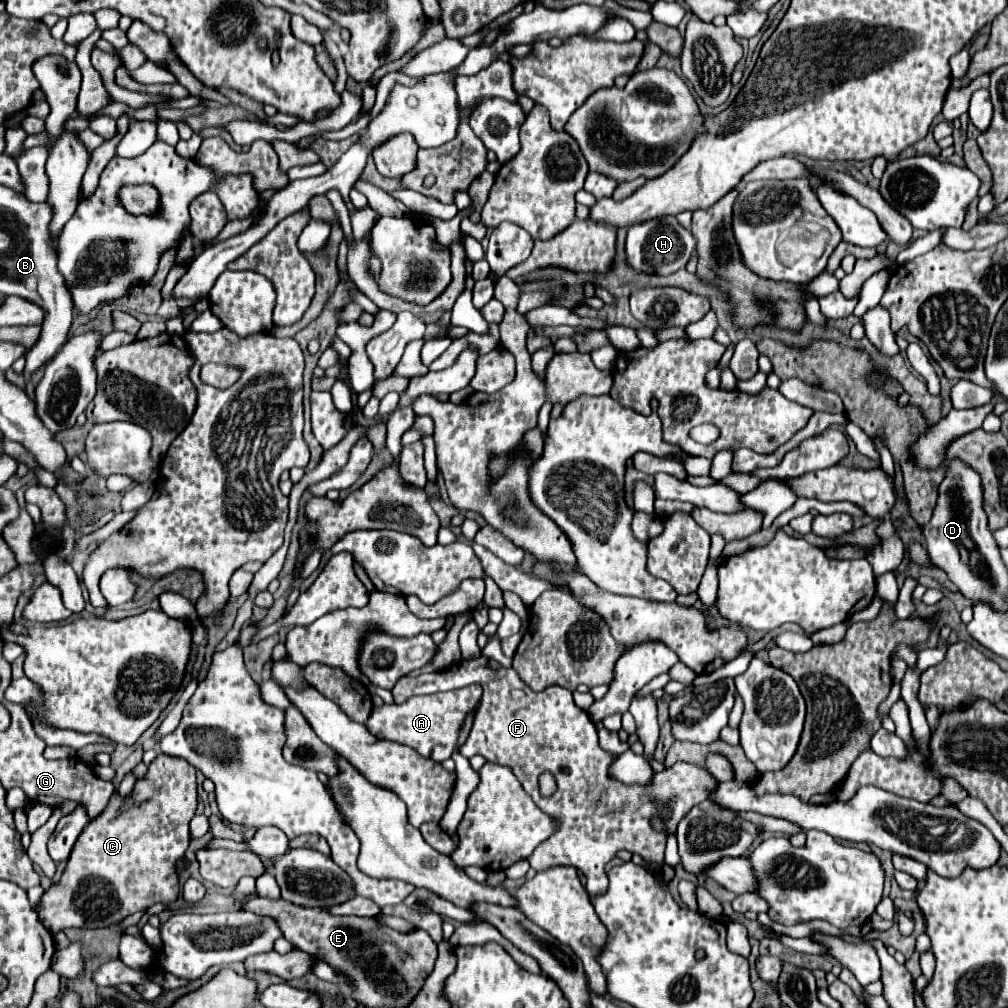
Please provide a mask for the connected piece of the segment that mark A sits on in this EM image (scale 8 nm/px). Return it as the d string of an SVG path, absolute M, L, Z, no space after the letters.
M479 684L465 686L459 690L451 690L451 692L437 692L431 696L415 696L415 698L403 702L401 706L373 708L373 712L367 720L367 728L371 734L375 734L383 740L403 742L403 744L415 748L421 756L427 756L435 762L443 762L453 754L459 726L461 726L465 714L473 706L479 704L479 696L481 696Z

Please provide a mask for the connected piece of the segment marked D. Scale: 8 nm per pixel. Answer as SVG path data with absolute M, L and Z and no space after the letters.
M951 458L947 460L947 474L937 492L939 496L931 520L919 526L927 542L931 562L945 570L949 580L973 602L985 600L993 604L993 608L1007 610L1003 596L999 596L999 592L1007 592L1007 570L1003 568L1003 562L999 562L999 550L993 532L987 526L979 472L963 460Z

